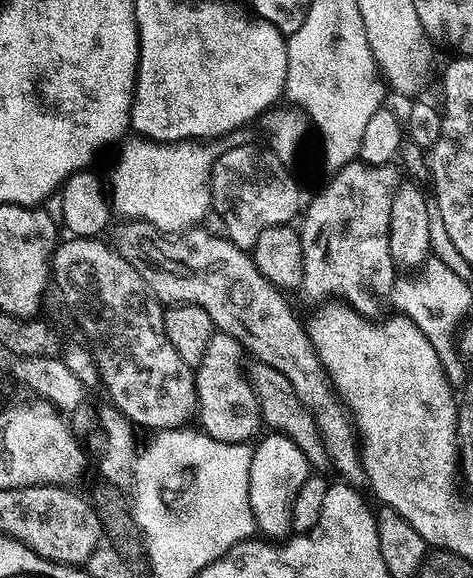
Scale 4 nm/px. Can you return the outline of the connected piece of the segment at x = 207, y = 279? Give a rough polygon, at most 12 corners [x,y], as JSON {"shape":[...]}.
{"shape":[[129,221],[115,246],[165,305],[287,381],[346,483],[359,432],[306,324],[252,254]]}

